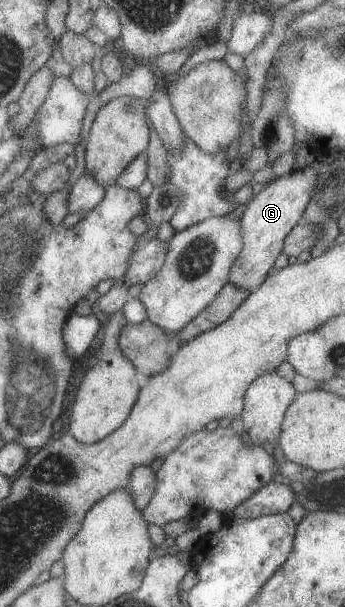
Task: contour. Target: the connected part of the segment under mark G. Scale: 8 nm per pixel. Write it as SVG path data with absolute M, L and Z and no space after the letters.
M311 167L294 169L288 174L274 178L251 197L239 218L243 245L240 254L231 266L228 283L250 292L256 290L264 282L268 274L273 271L276 257L283 249L284 237L294 228L294 225L300 222L303 210L311 199L316 179L317 173Z

